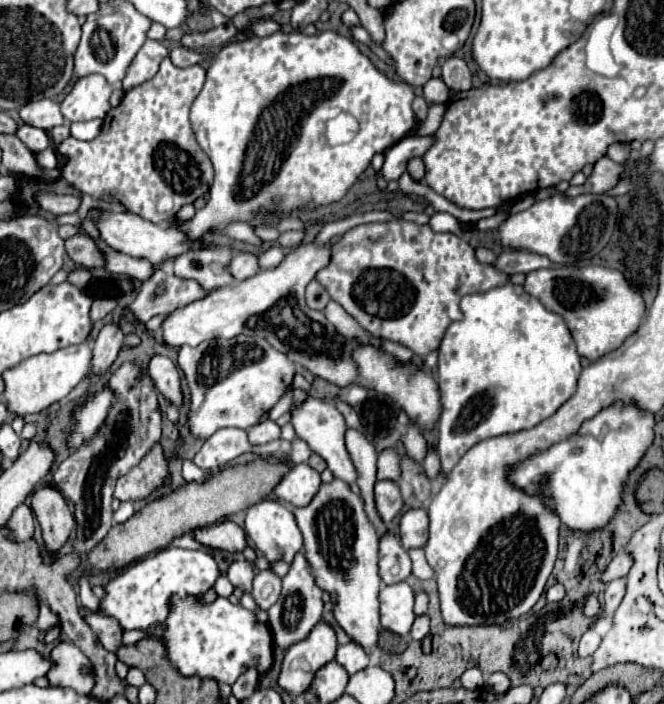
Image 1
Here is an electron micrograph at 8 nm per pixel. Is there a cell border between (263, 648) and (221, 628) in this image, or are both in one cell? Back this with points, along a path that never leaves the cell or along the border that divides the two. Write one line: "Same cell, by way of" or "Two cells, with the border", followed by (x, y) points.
Same cell, by way of (258, 635)

